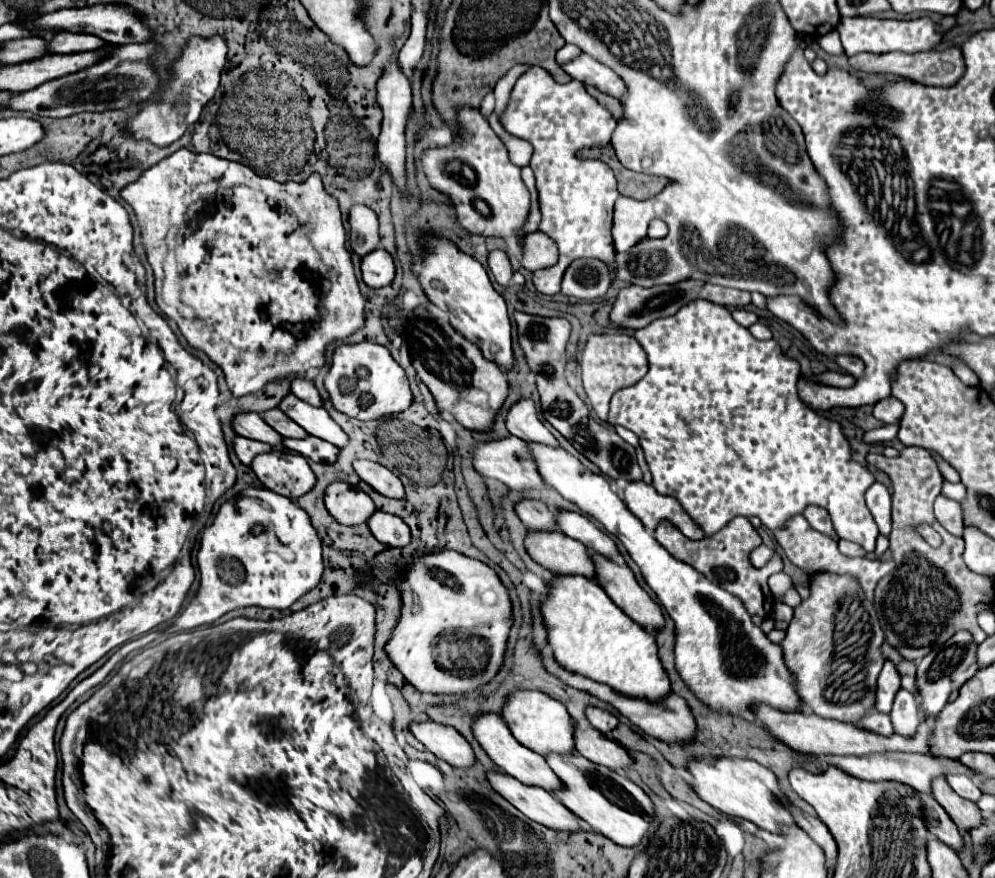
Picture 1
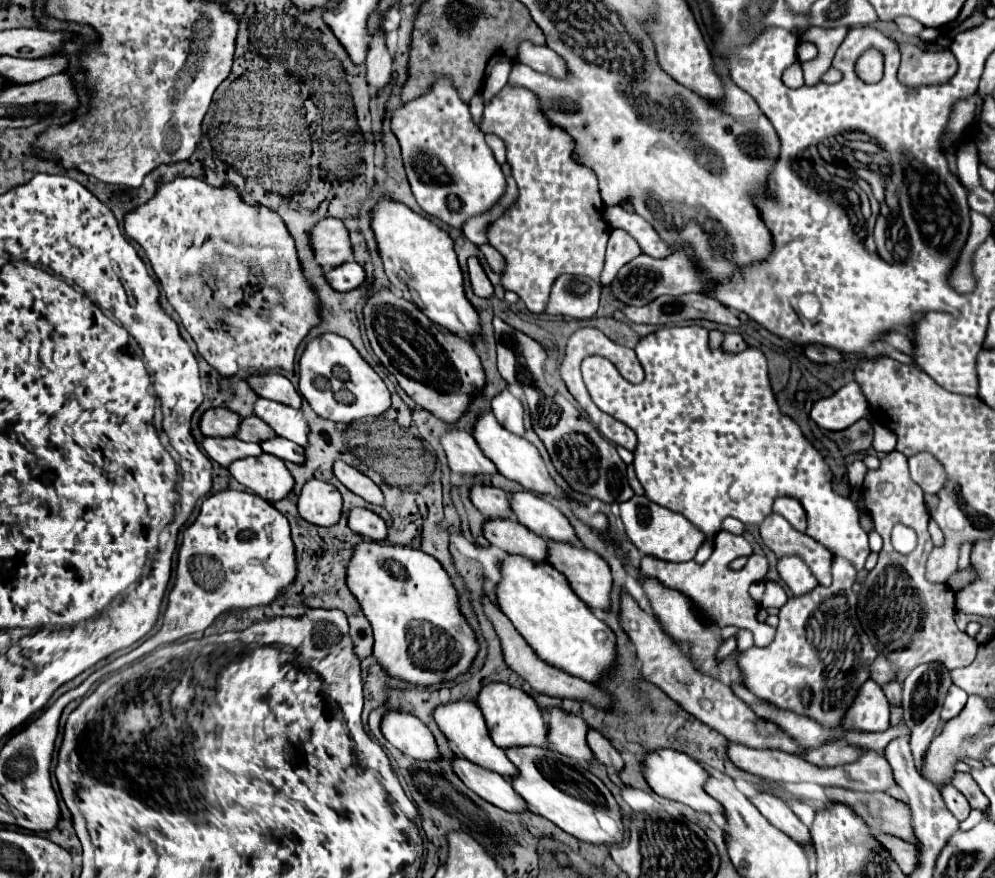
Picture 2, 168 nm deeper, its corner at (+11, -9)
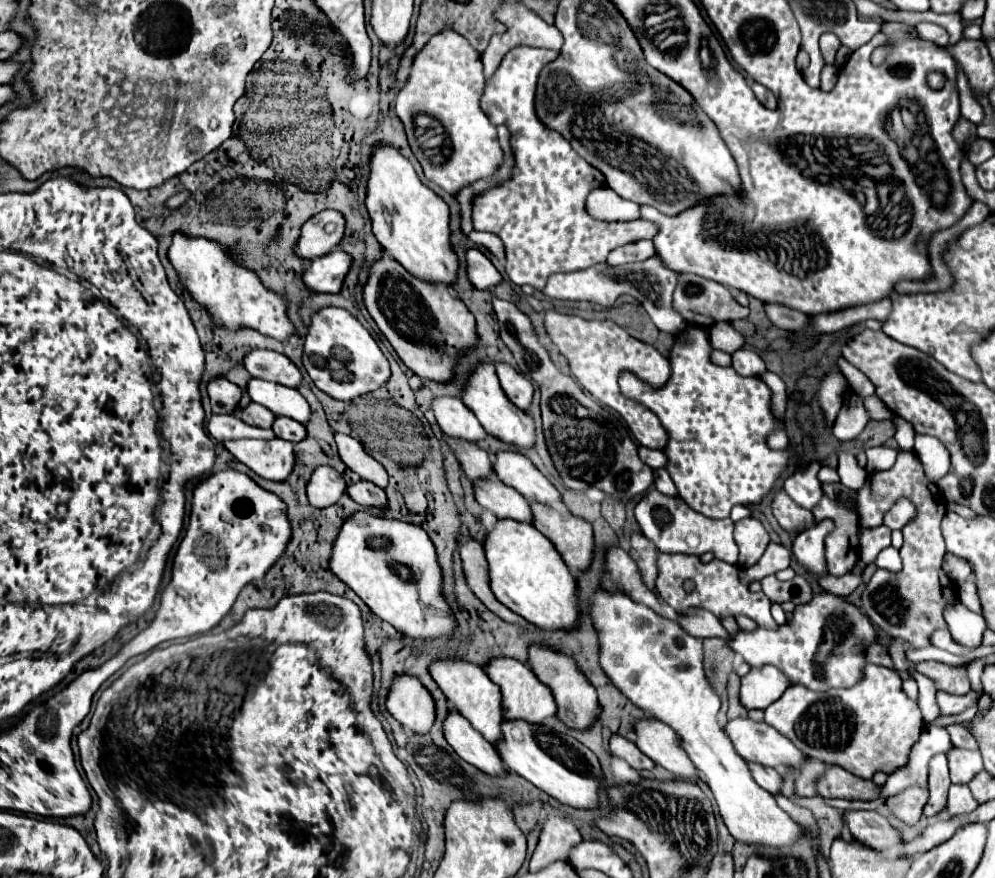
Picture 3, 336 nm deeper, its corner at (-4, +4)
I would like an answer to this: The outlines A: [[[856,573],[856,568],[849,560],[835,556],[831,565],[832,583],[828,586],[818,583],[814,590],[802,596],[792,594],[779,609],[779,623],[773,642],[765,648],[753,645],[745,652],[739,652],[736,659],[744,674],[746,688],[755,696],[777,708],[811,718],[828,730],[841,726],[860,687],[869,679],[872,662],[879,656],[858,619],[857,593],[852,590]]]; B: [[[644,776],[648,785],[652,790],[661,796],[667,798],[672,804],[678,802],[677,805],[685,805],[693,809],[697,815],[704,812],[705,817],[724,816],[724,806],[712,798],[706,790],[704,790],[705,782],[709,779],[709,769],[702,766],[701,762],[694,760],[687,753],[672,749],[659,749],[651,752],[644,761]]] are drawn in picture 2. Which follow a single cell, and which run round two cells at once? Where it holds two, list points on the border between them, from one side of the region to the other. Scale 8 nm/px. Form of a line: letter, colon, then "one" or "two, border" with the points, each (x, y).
A: one
B: one

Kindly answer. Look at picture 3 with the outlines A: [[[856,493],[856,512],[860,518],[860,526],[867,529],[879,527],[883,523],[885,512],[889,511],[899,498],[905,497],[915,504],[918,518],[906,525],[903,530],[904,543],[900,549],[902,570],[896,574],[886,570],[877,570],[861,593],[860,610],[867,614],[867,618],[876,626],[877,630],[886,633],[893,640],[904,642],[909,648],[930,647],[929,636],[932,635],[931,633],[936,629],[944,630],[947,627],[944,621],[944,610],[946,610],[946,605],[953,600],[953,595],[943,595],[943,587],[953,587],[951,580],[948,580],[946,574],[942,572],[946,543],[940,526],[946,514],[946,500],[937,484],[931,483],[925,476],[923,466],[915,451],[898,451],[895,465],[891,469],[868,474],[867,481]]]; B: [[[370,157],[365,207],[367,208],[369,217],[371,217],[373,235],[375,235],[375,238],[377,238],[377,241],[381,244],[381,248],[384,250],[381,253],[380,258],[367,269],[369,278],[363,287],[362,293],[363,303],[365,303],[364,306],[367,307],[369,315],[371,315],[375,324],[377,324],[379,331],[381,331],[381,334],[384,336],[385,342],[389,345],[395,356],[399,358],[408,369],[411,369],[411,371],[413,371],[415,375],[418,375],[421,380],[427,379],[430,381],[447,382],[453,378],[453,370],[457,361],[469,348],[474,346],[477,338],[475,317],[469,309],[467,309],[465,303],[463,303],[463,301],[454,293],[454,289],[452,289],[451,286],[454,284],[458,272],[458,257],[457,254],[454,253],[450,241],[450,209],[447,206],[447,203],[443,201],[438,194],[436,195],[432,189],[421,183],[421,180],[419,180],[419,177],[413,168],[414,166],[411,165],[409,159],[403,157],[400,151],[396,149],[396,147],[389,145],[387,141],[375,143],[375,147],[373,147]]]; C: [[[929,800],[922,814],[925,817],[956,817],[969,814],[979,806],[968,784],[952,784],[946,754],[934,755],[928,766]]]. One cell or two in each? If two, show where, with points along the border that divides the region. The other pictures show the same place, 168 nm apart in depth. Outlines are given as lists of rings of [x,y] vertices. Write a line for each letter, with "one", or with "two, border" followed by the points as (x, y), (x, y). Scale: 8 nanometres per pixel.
A: one
B: two, border (384, 250), (420, 279), (432, 283), (447, 283), (450, 285)
C: two, border (952, 784), (947, 790), (944, 812)

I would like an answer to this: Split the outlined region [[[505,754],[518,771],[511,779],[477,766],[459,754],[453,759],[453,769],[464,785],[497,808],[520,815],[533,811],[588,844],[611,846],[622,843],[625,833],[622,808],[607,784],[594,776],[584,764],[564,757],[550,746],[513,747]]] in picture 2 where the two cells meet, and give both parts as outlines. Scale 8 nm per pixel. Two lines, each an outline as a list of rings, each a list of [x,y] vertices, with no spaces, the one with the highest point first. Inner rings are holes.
[[[550,746],[513,747],[505,754],[518,771],[517,775],[511,777],[511,785],[533,813],[553,822],[581,842],[607,846],[622,843],[625,833],[622,808],[607,784],[594,776],[584,764],[564,757]]]
[[[459,754],[453,759],[453,769],[464,785],[497,808],[520,815],[531,812],[528,803],[513,789],[511,779],[477,766]]]

